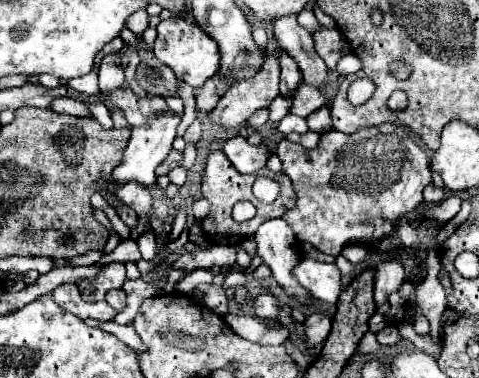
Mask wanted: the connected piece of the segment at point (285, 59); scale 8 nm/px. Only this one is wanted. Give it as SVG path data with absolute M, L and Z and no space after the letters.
M286 53L280 55L282 59L282 75L280 75L280 95L290 99L292 93L296 91L296 87L302 81L302 73L298 69L298 65L294 63L294 59L290 59Z

